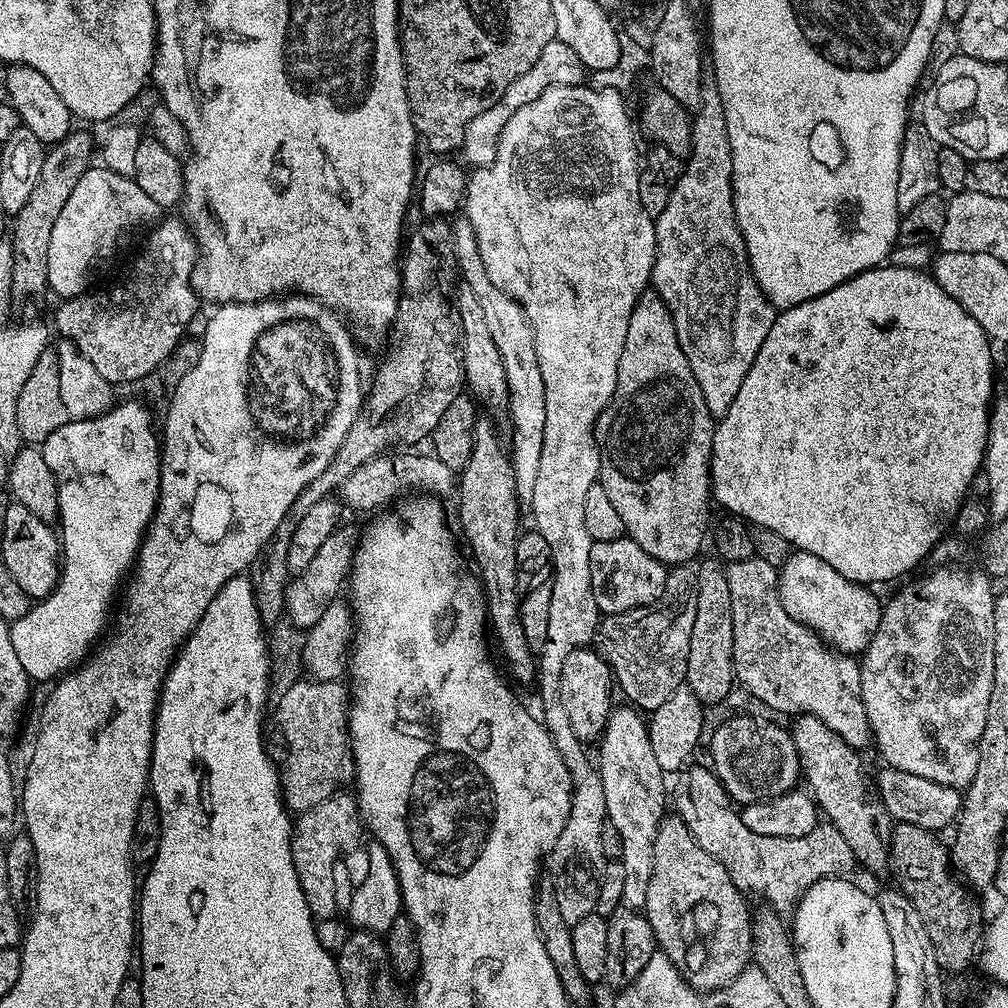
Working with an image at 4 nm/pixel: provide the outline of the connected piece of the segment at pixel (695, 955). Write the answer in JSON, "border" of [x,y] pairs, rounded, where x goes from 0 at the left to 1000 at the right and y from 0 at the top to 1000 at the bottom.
{"border":[[[663,808],[655,814],[649,841],[649,867],[645,867],[645,883],[641,883],[638,906],[643,910],[651,928],[654,943],[667,951],[684,978],[691,984],[711,984],[722,976],[730,976],[746,952],[746,905],[739,886],[728,879],[728,871],[712,855],[704,851],[685,827],[681,815],[674,809]]]}

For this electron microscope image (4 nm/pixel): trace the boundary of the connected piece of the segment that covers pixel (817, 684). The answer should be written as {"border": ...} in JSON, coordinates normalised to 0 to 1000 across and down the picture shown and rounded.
{"border":[[[748,551],[743,556],[725,557],[720,563],[720,577],[724,581],[728,617],[726,665],[729,674],[733,678],[735,675],[742,682],[743,688],[760,701],[770,706],[807,710],[819,716],[819,720],[823,720],[823,724],[832,728],[844,742],[857,744],[860,738],[862,741],[866,737],[865,721],[855,694],[854,656],[848,650],[820,642],[811,628],[780,609],[780,601],[776,601],[774,592],[772,565],[756,553]]]}

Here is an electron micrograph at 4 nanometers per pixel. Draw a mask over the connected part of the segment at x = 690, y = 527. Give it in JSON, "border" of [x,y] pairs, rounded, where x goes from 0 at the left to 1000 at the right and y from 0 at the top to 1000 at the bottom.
{"border":[[[641,288],[633,296],[633,300],[629,304],[629,308],[625,312],[625,323],[621,327],[621,339],[617,339],[617,355],[613,355],[613,375],[611,376],[611,386],[607,392],[606,399],[595,413],[595,418],[591,420],[591,439],[595,441],[595,475],[594,479],[601,486],[601,491],[605,494],[605,499],[609,501],[609,506],[613,506],[613,511],[617,513],[617,522],[621,529],[622,535],[633,538],[633,542],[637,542],[637,546],[641,546],[641,550],[645,550],[645,554],[649,554],[654,560],[660,562],[670,562],[673,560],[681,560],[689,557],[689,552],[693,550],[694,543],[698,540],[698,531],[703,531],[704,520],[702,524],[702,500],[707,499],[706,494],[706,436],[710,430],[711,418],[704,411],[704,407],[700,403],[700,395],[696,395],[696,383],[692,383],[692,375],[688,375],[688,367],[685,367],[685,359],[681,359],[681,351],[677,351],[677,343],[673,343],[673,331],[671,324],[667,318],[665,308],[661,304],[661,300],[657,300],[657,296],[649,288]]]}

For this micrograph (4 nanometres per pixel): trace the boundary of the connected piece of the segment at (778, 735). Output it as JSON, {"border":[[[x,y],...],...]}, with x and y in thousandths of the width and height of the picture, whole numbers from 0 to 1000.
{"border":[[[726,710],[706,730],[704,761],[731,799],[766,794],[787,785],[796,770],[796,755],[785,725],[750,710]]]}

